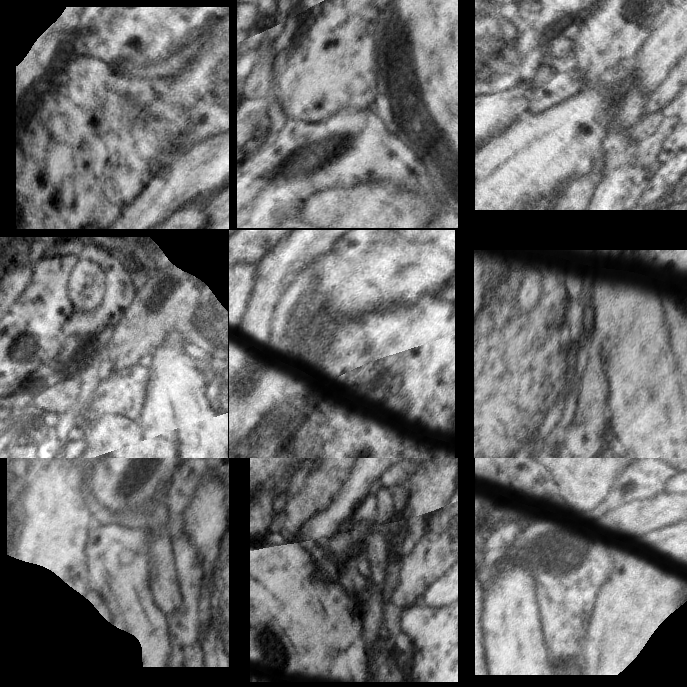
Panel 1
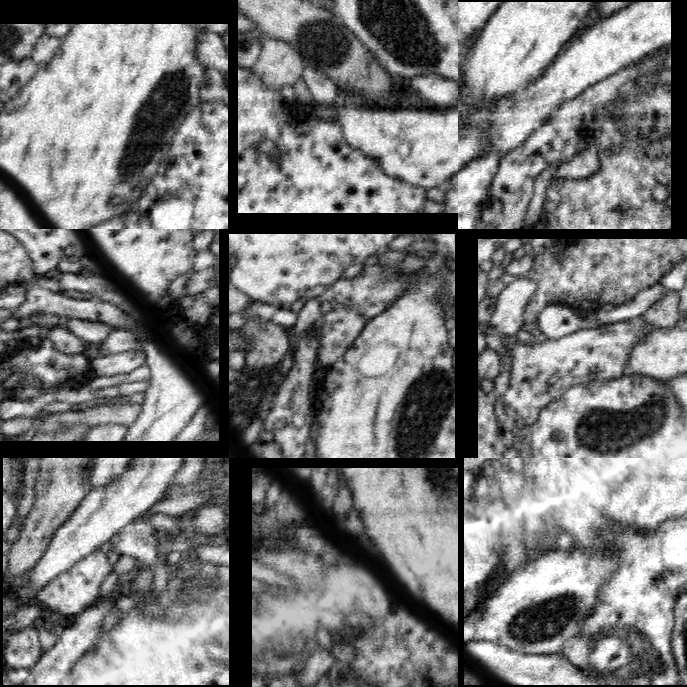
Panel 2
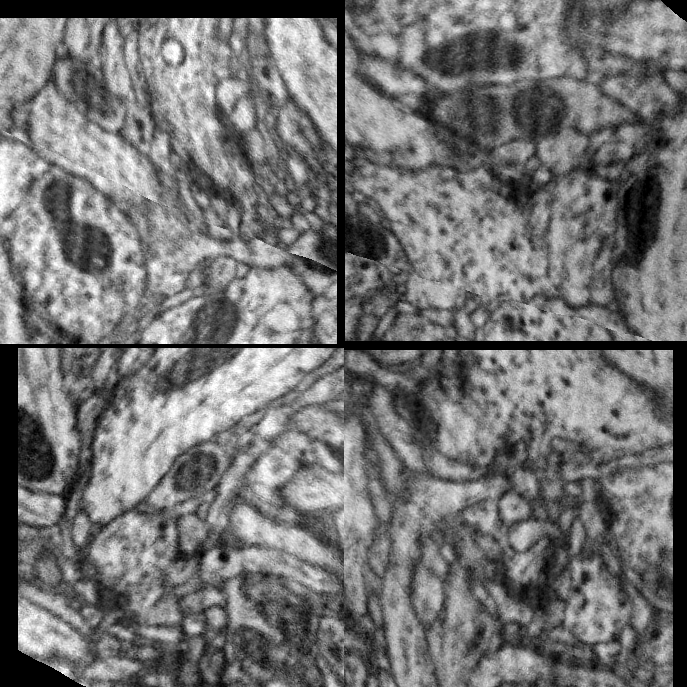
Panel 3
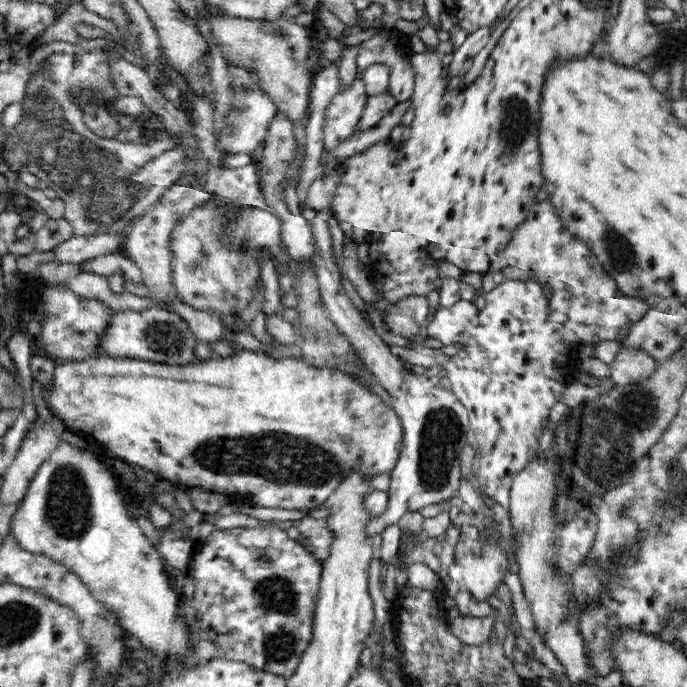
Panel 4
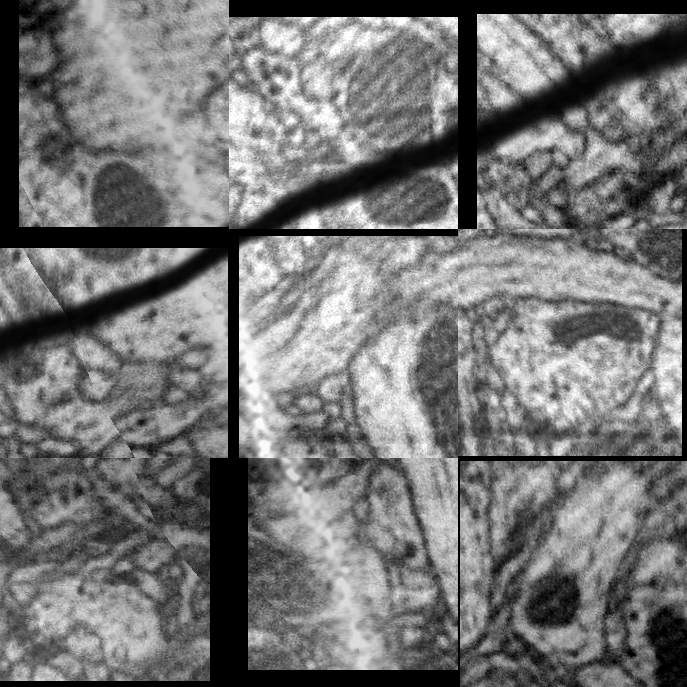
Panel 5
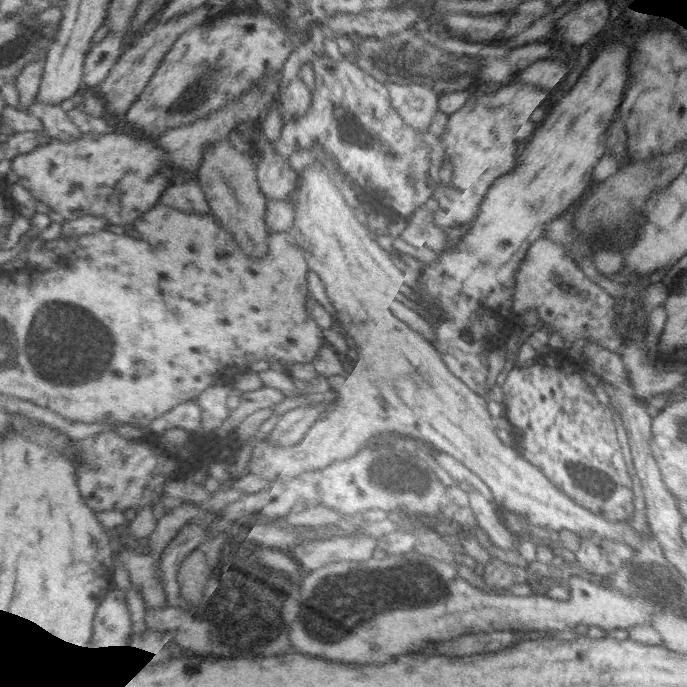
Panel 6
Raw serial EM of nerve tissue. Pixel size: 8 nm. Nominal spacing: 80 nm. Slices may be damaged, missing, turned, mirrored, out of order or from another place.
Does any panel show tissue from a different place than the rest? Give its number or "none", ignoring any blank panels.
none

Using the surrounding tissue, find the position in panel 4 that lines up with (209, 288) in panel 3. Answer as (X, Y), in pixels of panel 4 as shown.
(341, 497)

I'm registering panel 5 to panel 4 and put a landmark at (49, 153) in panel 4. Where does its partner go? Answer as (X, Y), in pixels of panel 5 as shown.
(253, 637)

